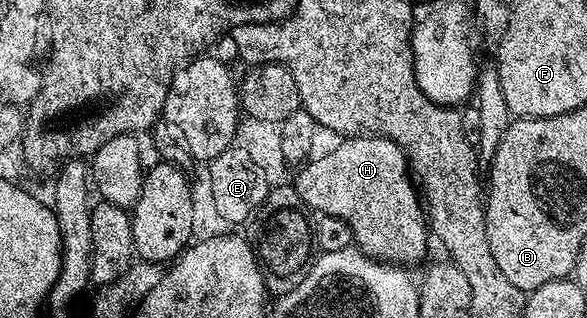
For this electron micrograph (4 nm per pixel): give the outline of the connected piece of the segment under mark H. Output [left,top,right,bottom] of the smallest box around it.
[293,135,429,267]

